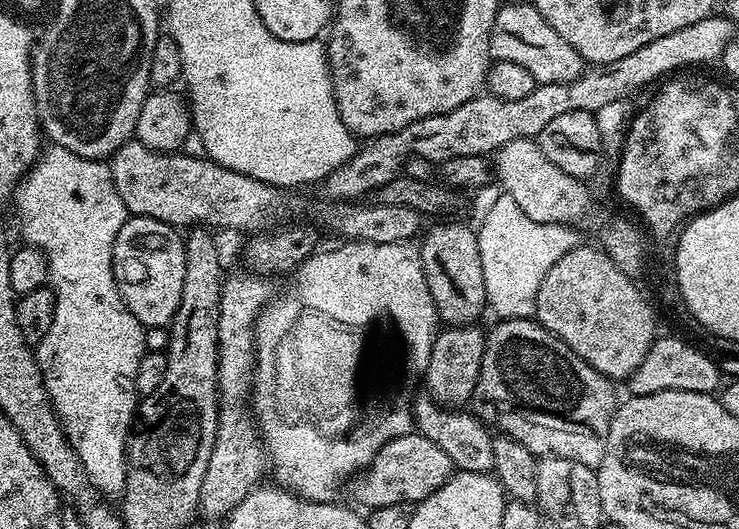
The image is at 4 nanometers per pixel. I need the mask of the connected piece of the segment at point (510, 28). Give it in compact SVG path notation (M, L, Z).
M535 3L508 4L497 7L492 33L488 39L488 51L492 60L518 62L536 79L537 84L574 82L586 70L586 63L580 57L577 45L563 32L556 32L554 26L542 18Z

